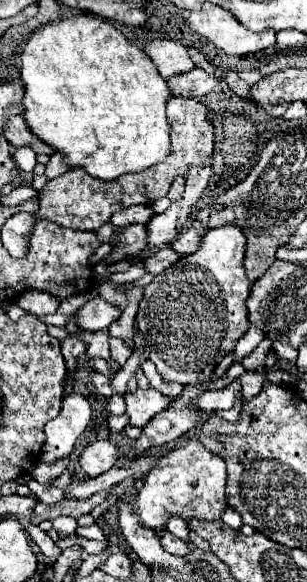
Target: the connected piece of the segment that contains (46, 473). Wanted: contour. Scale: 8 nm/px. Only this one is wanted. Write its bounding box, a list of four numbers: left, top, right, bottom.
[32,458,68,488]

